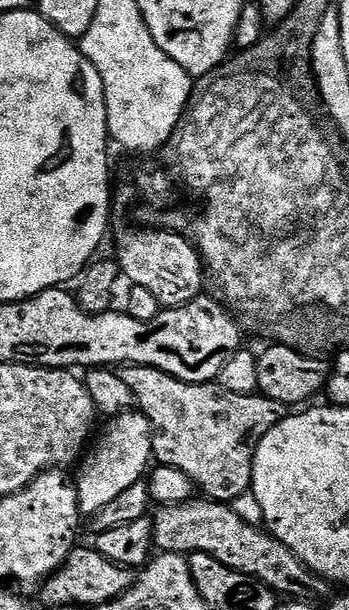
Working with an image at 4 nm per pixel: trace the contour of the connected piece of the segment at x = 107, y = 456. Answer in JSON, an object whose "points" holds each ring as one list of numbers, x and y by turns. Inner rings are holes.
{"points":[[140,412,121,414,108,423,97,443,84,455,80,463,81,475,76,475,77,499,82,515,98,514,111,500,116,500,131,484,142,481,154,461,153,433,149,419],[89,454,89,455,88,455],[85,462,85,463,84,463]]}

